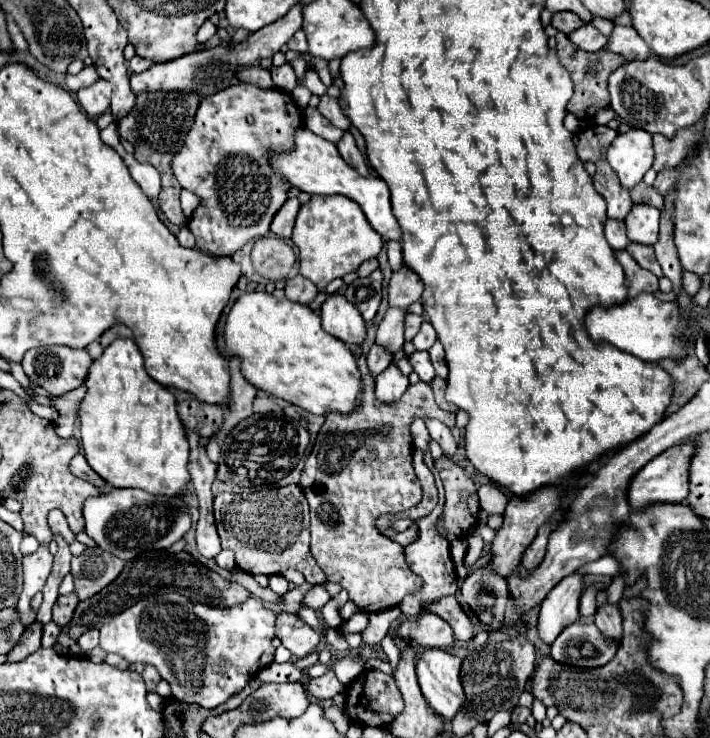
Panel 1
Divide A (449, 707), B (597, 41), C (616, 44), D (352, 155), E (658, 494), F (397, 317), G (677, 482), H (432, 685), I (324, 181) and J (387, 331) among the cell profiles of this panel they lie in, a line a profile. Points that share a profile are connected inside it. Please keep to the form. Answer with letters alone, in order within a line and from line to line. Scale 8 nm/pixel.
A H
B
C
D
E G
F J
I

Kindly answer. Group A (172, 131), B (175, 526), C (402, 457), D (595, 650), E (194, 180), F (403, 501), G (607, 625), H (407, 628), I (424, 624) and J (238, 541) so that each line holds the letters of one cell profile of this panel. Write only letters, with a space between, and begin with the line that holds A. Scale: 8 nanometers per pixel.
A
B
C F
D
E
G
H I
J

